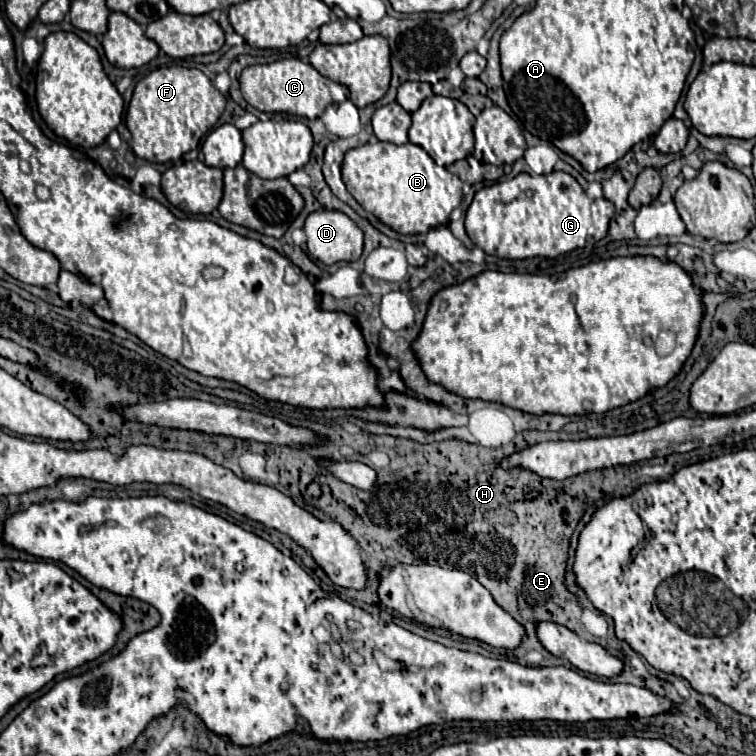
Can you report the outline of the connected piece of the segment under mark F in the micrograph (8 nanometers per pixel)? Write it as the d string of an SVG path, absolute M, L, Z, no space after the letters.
M158 68L136 84L126 110L126 126L132 134L132 150L136 156L152 164L178 160L182 154L198 148L202 136L218 122L224 108L224 94L220 94L210 78L198 68Z

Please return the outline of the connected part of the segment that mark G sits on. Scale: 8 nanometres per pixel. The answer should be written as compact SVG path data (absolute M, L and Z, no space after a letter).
M566 172L544 176L518 174L512 180L494 182L476 192L466 212L466 232L474 246L490 256L524 260L534 256L556 258L574 248L606 236L614 216L614 204L606 198L590 198L584 188Z

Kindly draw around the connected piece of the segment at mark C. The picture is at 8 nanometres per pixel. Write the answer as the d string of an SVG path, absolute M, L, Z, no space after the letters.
M300 58L248 66L240 74L240 88L242 88L244 100L250 106L258 108L260 112L284 112L284 114L314 120L322 116L328 104L332 104L326 78L318 70L314 70L312 64L302 62Z

